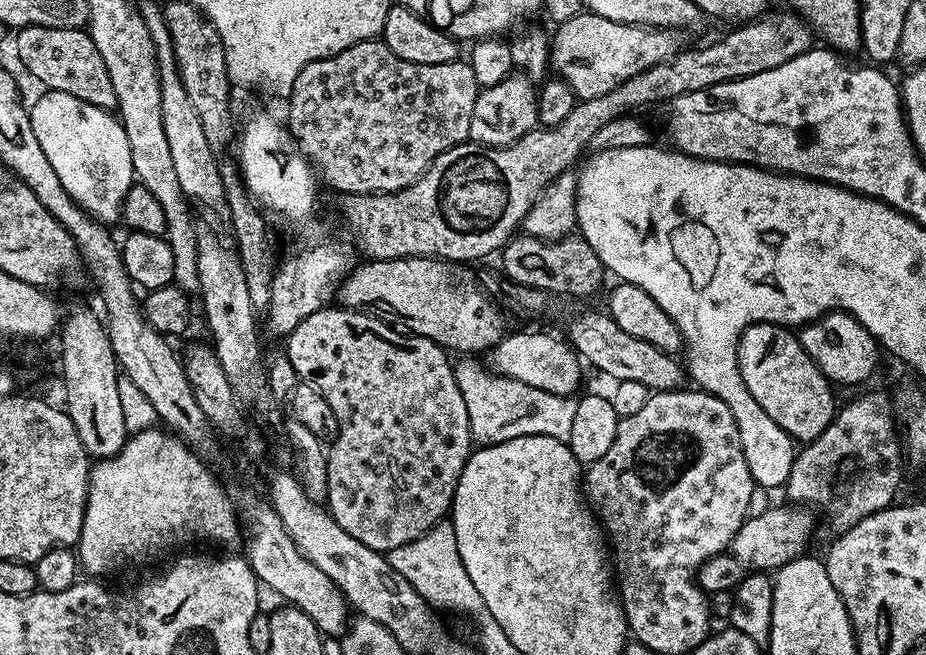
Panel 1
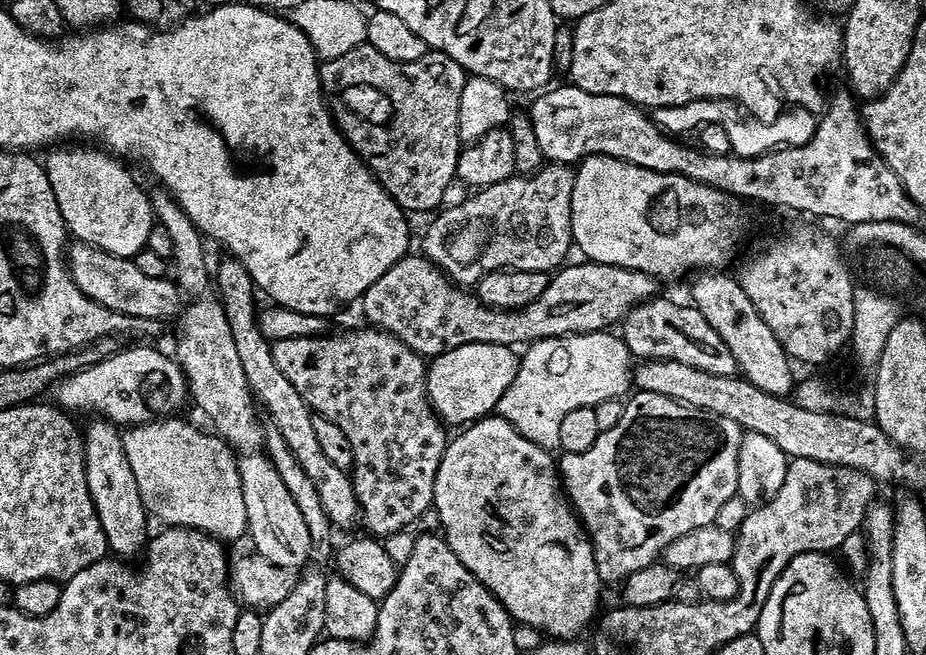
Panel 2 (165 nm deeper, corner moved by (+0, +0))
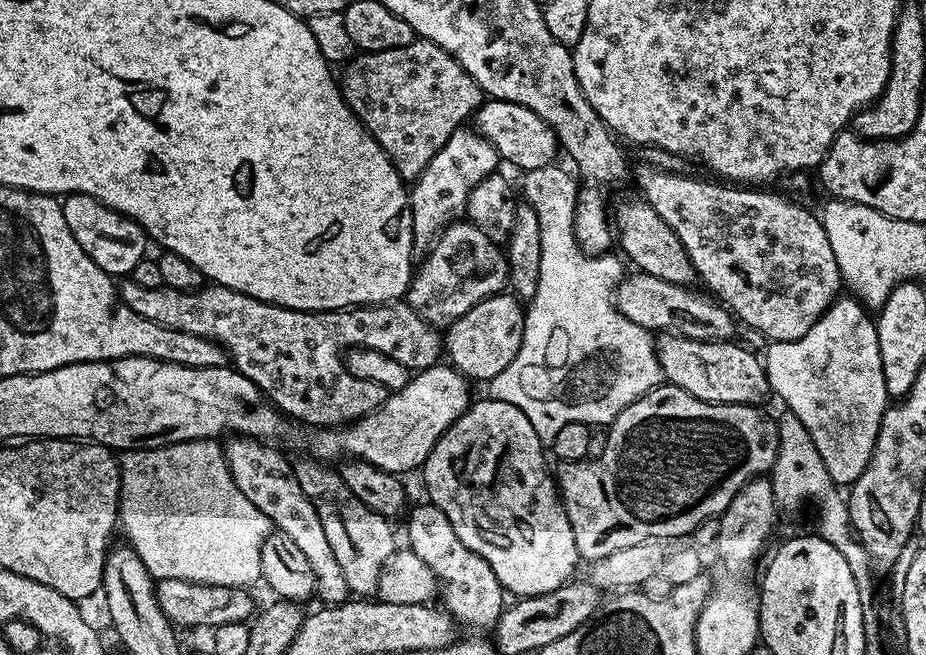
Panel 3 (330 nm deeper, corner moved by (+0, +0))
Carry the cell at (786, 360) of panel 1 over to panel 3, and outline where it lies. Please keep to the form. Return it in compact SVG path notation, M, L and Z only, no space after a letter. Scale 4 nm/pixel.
M633 194L629 200L624 200L614 208L614 236L618 241L619 251L626 257L627 263L633 269L650 274L654 278L662 278L662 282L674 282L685 286L692 286L697 283L696 270L684 247L666 222L655 212L652 205L639 195Z

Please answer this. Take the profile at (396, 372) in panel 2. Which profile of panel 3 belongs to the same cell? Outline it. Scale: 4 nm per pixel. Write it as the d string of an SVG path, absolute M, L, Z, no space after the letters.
M128 278L119 285L118 295L123 304L130 306L130 310L134 310L134 314L138 314L143 320L166 326L170 330L198 334L198 338L213 340L222 345L228 354L231 367L250 378L250 382L254 382L254 386L258 386L265 397L275 404L285 417L293 421L301 420L304 424L312 424L311 427L314 428L343 426L369 416L384 402L386 389L382 385L350 374L350 370L343 364L343 359L336 355L334 342L331 336L324 332L324 327L315 313L302 313L293 308L267 304L238 290L223 288L220 284L187 292L166 287L138 286L138 282Z

